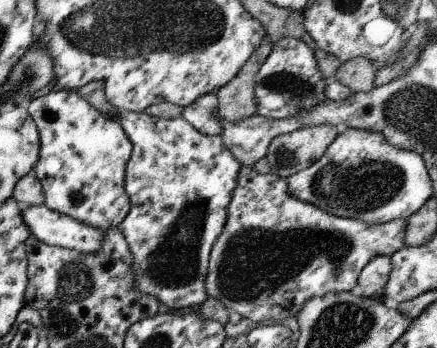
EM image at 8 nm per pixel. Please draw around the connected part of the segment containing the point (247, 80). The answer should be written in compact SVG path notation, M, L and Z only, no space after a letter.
M269 38L253 51L234 79L231 79L217 94L218 112L221 117L235 122L257 113L255 85L257 73L273 50Z

